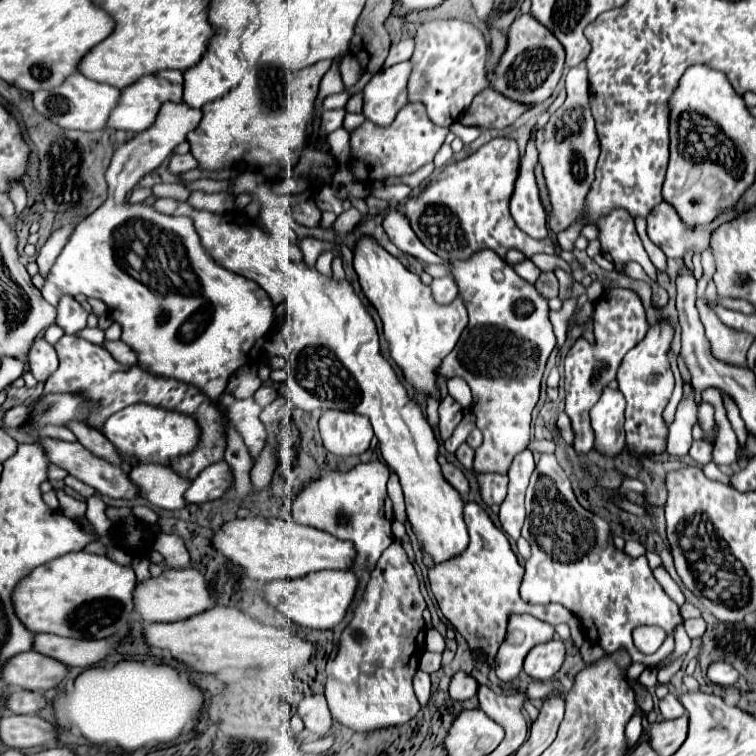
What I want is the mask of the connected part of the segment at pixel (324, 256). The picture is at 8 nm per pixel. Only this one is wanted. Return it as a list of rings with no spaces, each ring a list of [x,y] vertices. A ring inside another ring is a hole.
[[[324,251],[319,255],[317,258],[315,267],[322,273],[323,275],[326,275],[327,277],[332,276],[332,261],[333,261],[334,255],[330,251]]]

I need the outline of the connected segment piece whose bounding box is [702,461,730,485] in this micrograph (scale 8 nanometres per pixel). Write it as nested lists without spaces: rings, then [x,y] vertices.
[[[713,461],[705,464],[702,467],[702,471],[704,471],[704,475],[706,475],[708,479],[716,479],[716,481],[722,481],[722,483],[726,483],[726,485],[730,483],[730,477],[728,477],[728,475],[724,475],[724,473],[720,473],[717,465]]]

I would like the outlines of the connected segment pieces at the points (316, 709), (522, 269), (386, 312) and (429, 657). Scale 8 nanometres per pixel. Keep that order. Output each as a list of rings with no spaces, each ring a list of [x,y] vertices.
[[[312,695],[306,697],[298,705],[298,715],[304,721],[304,727],[314,733],[316,737],[326,737],[332,729],[332,717],[328,711],[328,703],[324,695]]]
[[[522,261],[522,263],[516,263],[514,265],[514,269],[516,269],[516,273],[522,277],[522,279],[526,279],[526,281],[530,281],[530,283],[536,283],[536,279],[538,279],[538,275],[540,275],[540,269],[532,263],[532,261]]]
[[[364,235],[358,239],[354,247],[354,269],[360,277],[360,285],[364,295],[370,299],[370,303],[376,307],[382,323],[384,323],[384,335],[390,345],[392,359],[400,365],[406,381],[420,389],[426,395],[438,397],[436,387],[436,367],[442,363],[442,359],[456,347],[462,331],[468,325],[468,309],[464,307],[464,299],[456,297],[450,305],[440,305],[432,299],[430,285],[424,285],[416,273],[410,273],[394,255],[390,255],[372,235]]]
[[[426,651],[420,659],[420,671],[426,671],[426,673],[436,673],[442,665],[442,655],[440,653],[430,653]]]

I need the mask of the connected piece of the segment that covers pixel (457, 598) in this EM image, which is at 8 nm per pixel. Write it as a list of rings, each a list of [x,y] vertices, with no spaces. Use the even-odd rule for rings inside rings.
[[[466,503],[464,505],[464,521],[470,533],[470,545],[466,551],[460,555],[436,565],[430,571],[430,589],[444,613],[444,617],[454,625],[454,629],[466,639],[468,647],[482,649],[484,653],[494,659],[500,643],[504,641],[506,635],[506,623],[510,613],[530,613],[538,619],[544,619],[548,623],[566,623],[570,625],[574,633],[574,643],[582,645],[584,633],[574,619],[574,615],[560,607],[560,605],[550,605],[550,607],[538,607],[524,603],[518,595],[518,587],[524,575],[524,569],[520,567],[516,555],[510,549],[510,543],[506,535],[490,521],[488,513],[476,505],[476,503]]]

